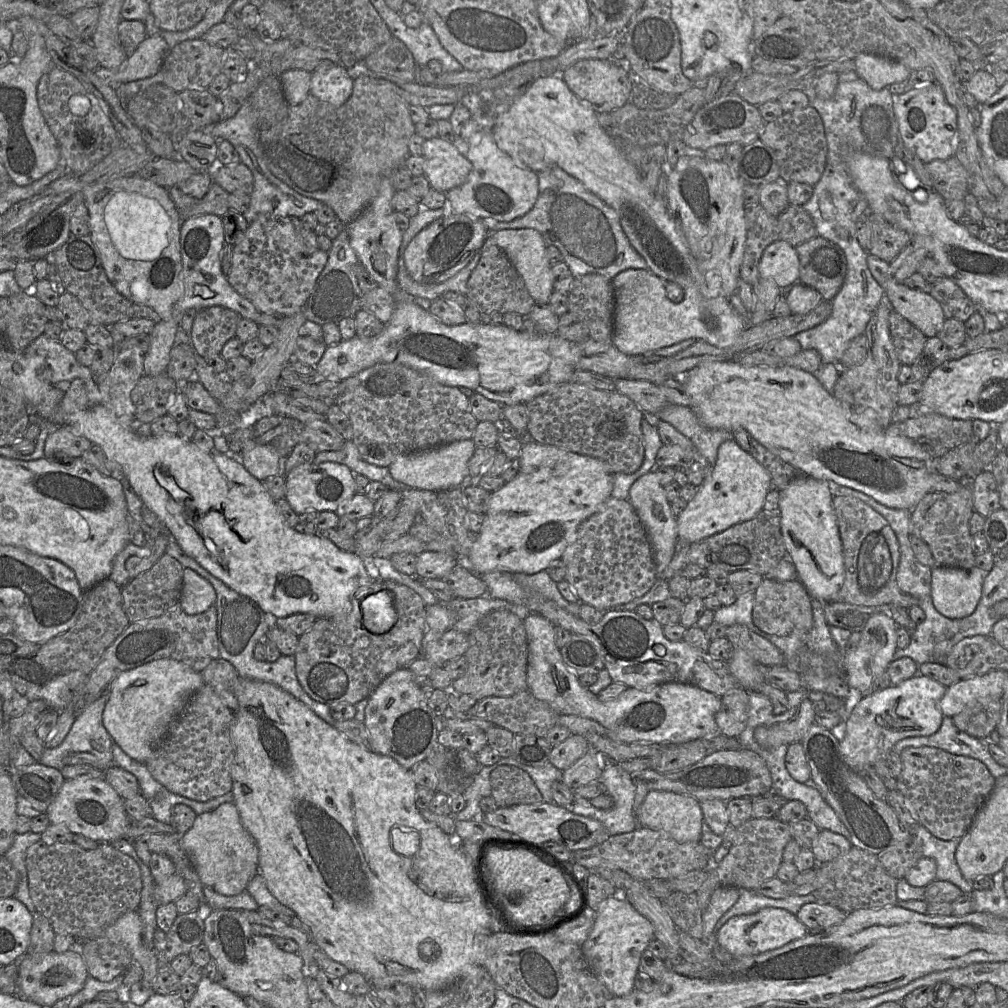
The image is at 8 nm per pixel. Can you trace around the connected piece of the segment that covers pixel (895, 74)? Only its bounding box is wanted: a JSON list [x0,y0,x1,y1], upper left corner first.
[854,53,910,90]

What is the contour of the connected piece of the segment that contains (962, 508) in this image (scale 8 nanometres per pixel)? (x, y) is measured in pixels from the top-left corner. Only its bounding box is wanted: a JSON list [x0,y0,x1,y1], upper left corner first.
[910,483,975,569]

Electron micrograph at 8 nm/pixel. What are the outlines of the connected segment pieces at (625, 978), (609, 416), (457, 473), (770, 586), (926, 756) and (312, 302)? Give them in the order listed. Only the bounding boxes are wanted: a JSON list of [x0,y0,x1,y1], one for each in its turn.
[[581,898,654,996],[525,382,644,474],[388,439,475,491],[752,577,813,636],[897,746,996,840],[301,229,364,326]]

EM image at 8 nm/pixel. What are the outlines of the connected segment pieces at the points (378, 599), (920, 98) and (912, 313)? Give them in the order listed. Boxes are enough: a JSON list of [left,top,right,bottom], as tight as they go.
[[360,590,397,634],[893,83,958,164],[867,253,946,338]]

